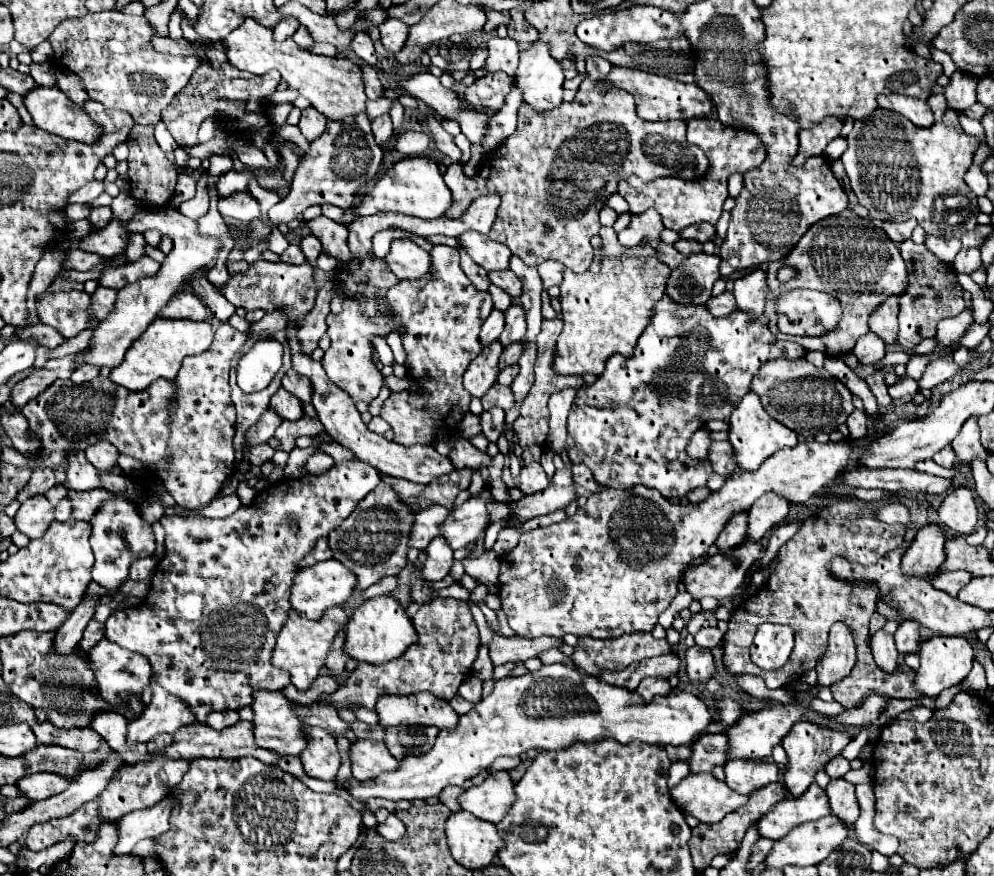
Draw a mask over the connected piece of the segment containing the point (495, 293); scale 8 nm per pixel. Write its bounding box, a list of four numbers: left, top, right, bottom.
[488,285,512,311]

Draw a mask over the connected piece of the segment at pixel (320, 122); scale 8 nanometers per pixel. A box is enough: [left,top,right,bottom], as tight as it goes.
[298,107,326,141]

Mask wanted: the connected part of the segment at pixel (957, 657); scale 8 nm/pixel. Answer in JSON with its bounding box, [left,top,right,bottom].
[914,637,974,699]

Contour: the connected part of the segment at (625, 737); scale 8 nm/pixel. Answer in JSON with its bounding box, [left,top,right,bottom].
[338,663,710,801]

